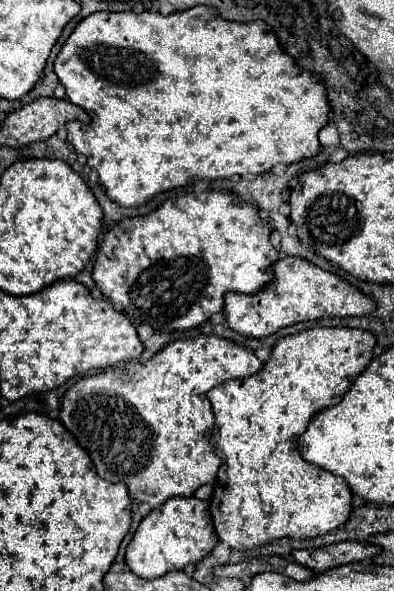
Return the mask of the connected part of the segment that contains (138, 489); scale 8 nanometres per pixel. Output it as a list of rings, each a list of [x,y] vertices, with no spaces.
[[[198,336],[192,340],[174,340],[146,362],[128,362],[122,368],[80,378],[62,400],[60,422],[90,454],[100,478],[108,482],[124,482],[132,500],[158,508],[168,498],[194,496],[200,486],[216,480],[220,458],[214,454],[208,438],[214,426],[214,414],[206,392],[226,380],[248,378],[260,368],[262,362],[254,352],[226,338]]]

